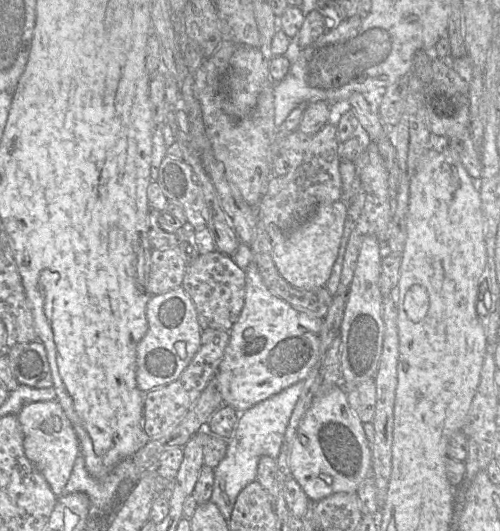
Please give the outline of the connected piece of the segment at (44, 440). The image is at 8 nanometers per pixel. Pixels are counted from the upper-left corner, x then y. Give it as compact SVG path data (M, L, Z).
M57 400L29 403L17 414L28 460L43 475L52 492L61 496L80 454L76 432Z

